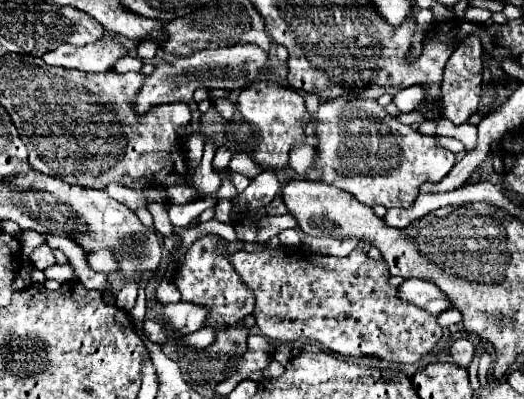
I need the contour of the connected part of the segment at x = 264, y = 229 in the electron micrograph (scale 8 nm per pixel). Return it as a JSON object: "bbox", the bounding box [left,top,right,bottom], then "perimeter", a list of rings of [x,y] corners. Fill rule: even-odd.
{"bbox":[257,213,297,245],"perimeter":[[[285,213],[281,217],[263,217],[257,223],[257,245],[265,245],[271,237],[279,235],[281,231],[289,229],[289,227],[297,227],[297,221],[293,219],[293,215]]]}

